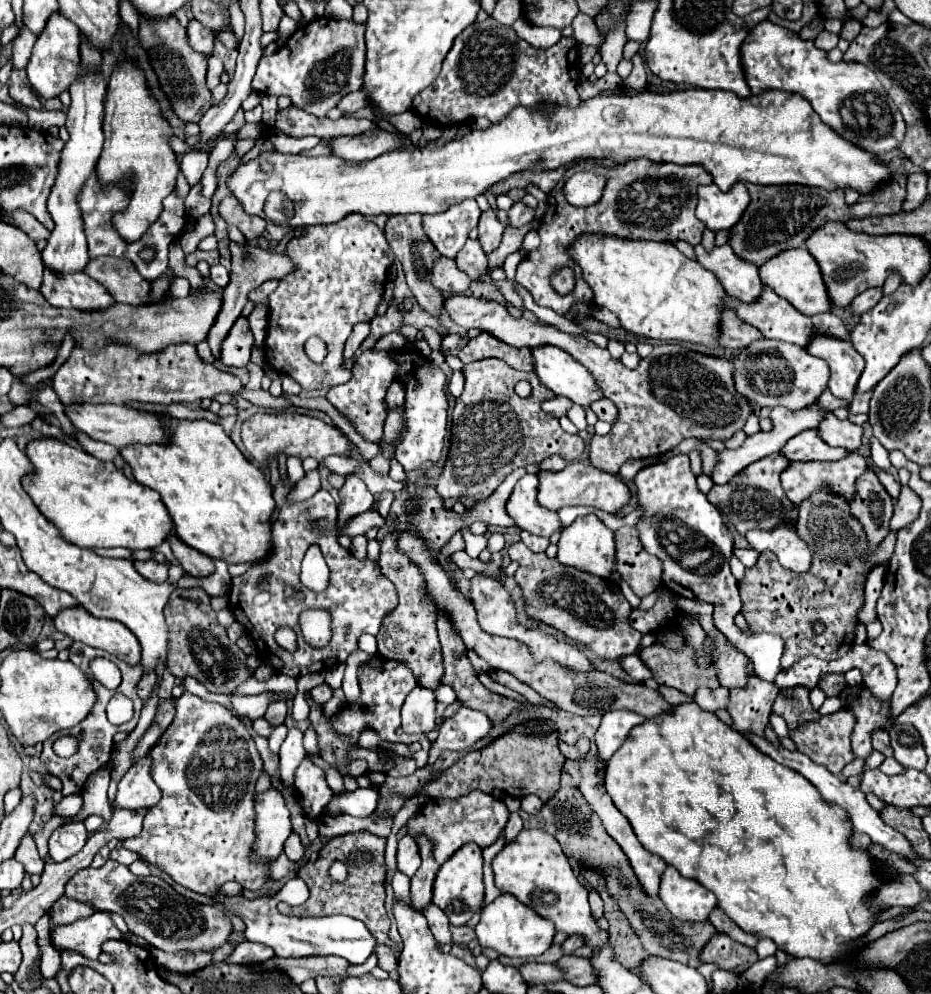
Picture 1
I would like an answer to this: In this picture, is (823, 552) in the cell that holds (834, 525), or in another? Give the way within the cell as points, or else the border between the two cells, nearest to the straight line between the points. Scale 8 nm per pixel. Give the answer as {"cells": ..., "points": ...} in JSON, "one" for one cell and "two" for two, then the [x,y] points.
{"cells":"one","points":[[826,537]]}

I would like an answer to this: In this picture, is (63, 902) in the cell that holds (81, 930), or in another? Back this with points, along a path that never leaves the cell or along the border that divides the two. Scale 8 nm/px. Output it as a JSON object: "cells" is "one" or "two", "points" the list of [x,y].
{"cells":"two","points":[[51,934],[61,926],[71,925],[76,921],[91,917],[96,911]]}

